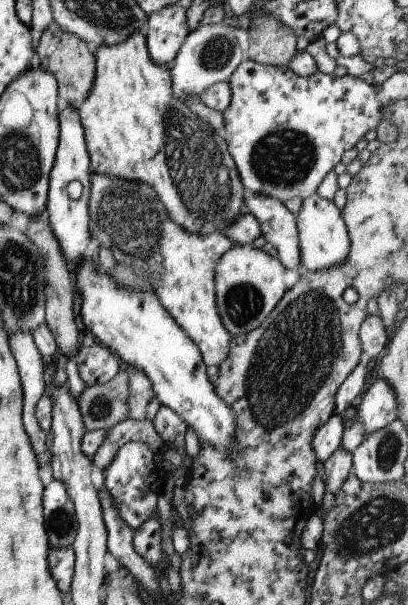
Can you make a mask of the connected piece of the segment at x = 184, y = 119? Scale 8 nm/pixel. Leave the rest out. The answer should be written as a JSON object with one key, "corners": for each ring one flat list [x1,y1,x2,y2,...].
{"corners":[[144,31,136,32,122,43,102,46,93,49,96,57,96,77,93,83,92,91,77,107,78,115,80,116,81,124,83,125,85,142,88,155,90,156,91,173,108,176,109,178,123,179,127,182,136,182,150,186,156,197,165,207,169,220,181,227,184,231,203,233,207,236,209,233,222,231,222,224,226,221,237,220,243,213,246,212,244,202,245,190,242,185,238,170,236,169,233,157,228,151,227,138,222,139,215,135,215,131,210,127,207,121,201,120,183,100,177,100,172,95,172,80,170,77,169,67,155,64,148,53,146,45,146,37]]}

